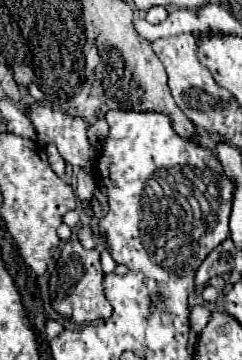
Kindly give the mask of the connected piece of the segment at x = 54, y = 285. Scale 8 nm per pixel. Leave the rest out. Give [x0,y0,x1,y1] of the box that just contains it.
[48,240,112,324]

